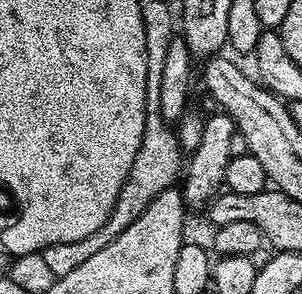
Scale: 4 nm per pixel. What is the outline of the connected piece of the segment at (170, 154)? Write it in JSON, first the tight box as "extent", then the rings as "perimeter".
{"extent":[41,79,180,277],"perimeter":[[[147,79],[145,89],[147,90],[145,133],[141,137],[141,149],[137,149],[137,157],[133,157],[133,165],[129,168],[129,177],[125,177],[125,185],[121,185],[117,205],[113,205],[113,213],[109,213],[109,221],[105,221],[105,225],[101,225],[101,229],[97,229],[97,233],[93,233],[89,237],[81,237],[81,241],[65,241],[61,245],[49,245],[41,252],[43,267],[51,274],[51,277],[73,273],[73,269],[81,269],[84,261],[89,261],[89,257],[93,257],[93,253],[105,249],[105,245],[109,245],[109,241],[121,237],[121,233],[125,233],[125,229],[129,229],[129,225],[133,225],[133,221],[137,221],[137,217],[141,217],[141,213],[145,213],[145,209],[149,209],[149,205],[153,205],[153,201],[157,197],[161,197],[161,193],[172,190],[174,183],[171,182],[175,178],[176,180],[180,178],[179,137],[162,117],[161,79],[155,79],[155,83],[151,83]]]}

